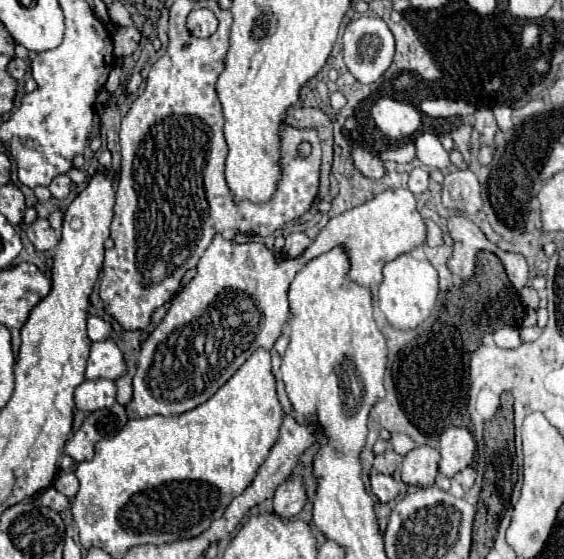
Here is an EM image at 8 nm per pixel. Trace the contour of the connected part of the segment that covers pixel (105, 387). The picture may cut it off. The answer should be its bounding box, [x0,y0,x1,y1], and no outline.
[76,379,116,411]

